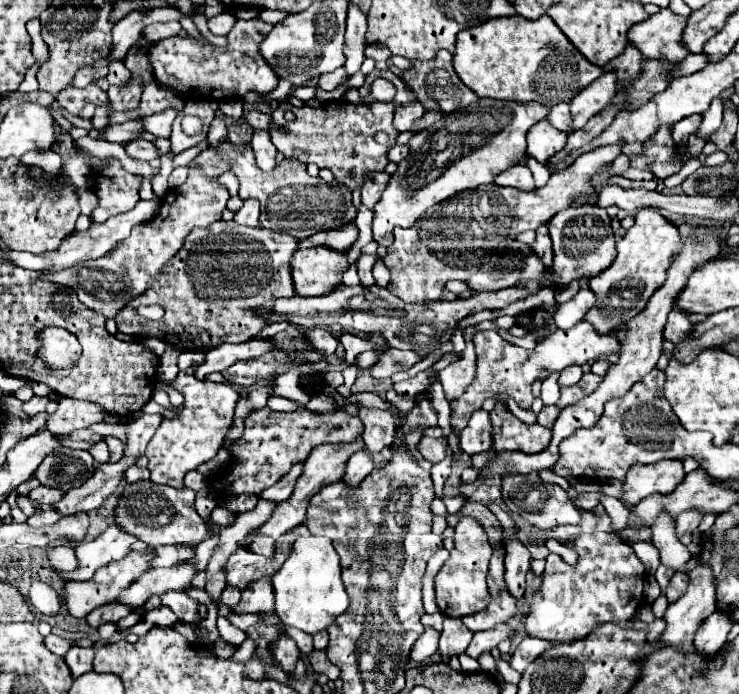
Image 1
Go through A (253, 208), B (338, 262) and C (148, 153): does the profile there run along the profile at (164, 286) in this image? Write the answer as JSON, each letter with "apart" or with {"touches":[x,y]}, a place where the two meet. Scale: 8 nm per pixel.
{"A":{"touches":[248,225]},"B":{"touches":[291,274]},"C":"apart"}

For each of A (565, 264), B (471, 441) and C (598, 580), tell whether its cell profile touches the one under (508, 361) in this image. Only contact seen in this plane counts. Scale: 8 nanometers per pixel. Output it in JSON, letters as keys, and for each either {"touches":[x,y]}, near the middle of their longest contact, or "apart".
{"A":"apart","B":{"touches":[468,419]},"C":"apart"}

